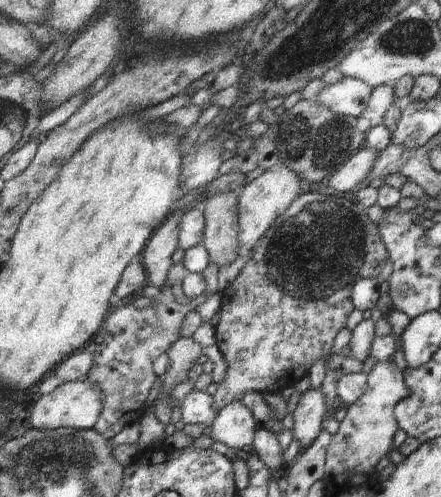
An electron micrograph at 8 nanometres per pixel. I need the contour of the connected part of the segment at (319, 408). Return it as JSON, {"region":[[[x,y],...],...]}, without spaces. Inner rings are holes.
{"region":[[[322,390],[304,393],[293,415],[292,435],[300,445],[299,453],[306,453],[314,441],[322,435],[322,423],[328,413],[328,399]]]}

